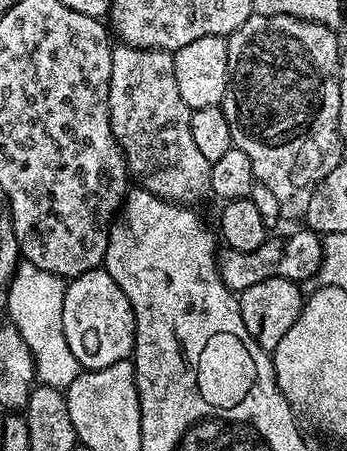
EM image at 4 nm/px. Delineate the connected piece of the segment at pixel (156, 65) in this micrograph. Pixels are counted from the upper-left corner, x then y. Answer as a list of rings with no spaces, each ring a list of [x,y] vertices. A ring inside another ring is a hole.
[[[116,45],[111,51],[109,124],[123,153],[130,181],[161,200],[194,207],[211,194],[211,162],[201,156],[191,131],[191,112],[177,92],[174,53]]]

